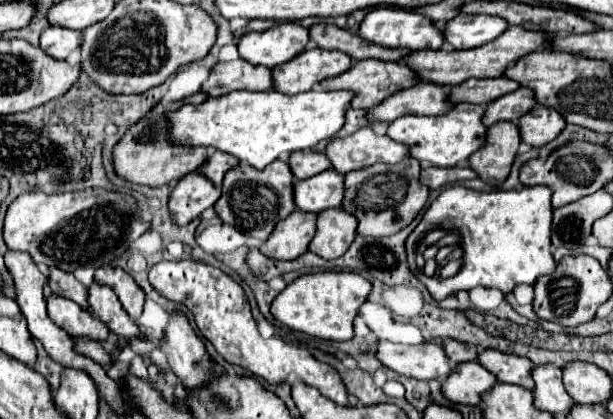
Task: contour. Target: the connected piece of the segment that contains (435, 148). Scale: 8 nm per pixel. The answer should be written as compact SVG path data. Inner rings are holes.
M460 102L448 116L404 116L400 120L390 122L388 136L396 142L404 142L410 146L410 156L416 160L426 160L434 166L458 166L466 162L476 150L480 150L486 142L488 128L482 124L482 116L486 106Z

